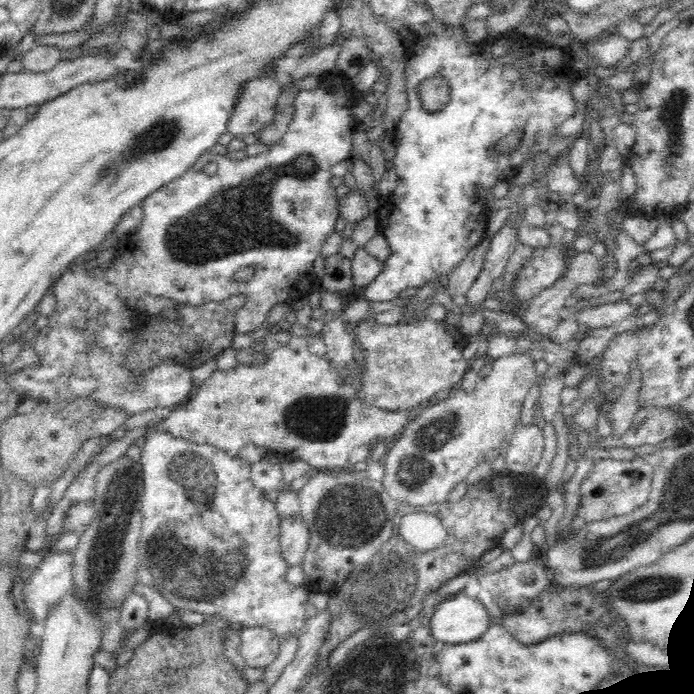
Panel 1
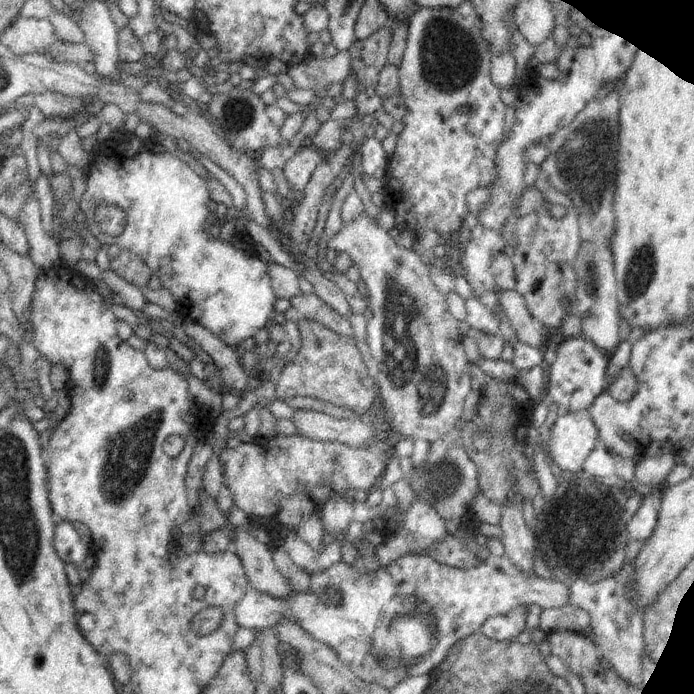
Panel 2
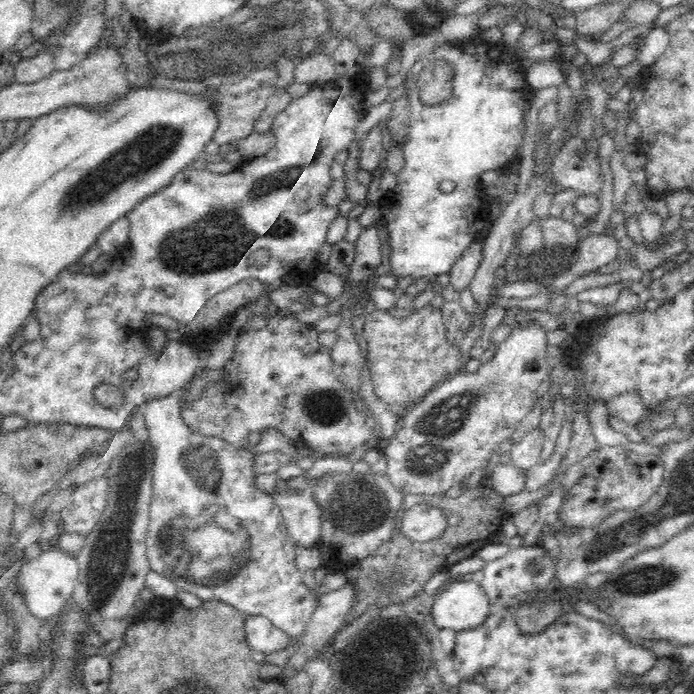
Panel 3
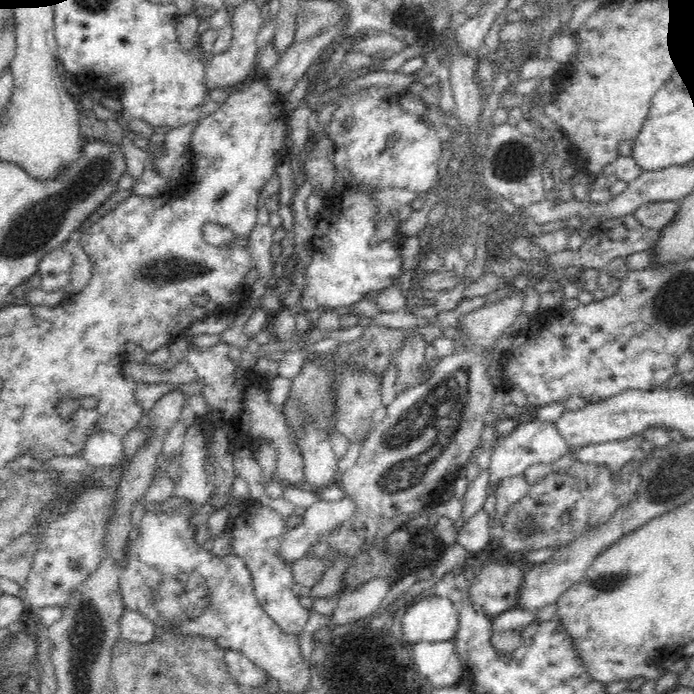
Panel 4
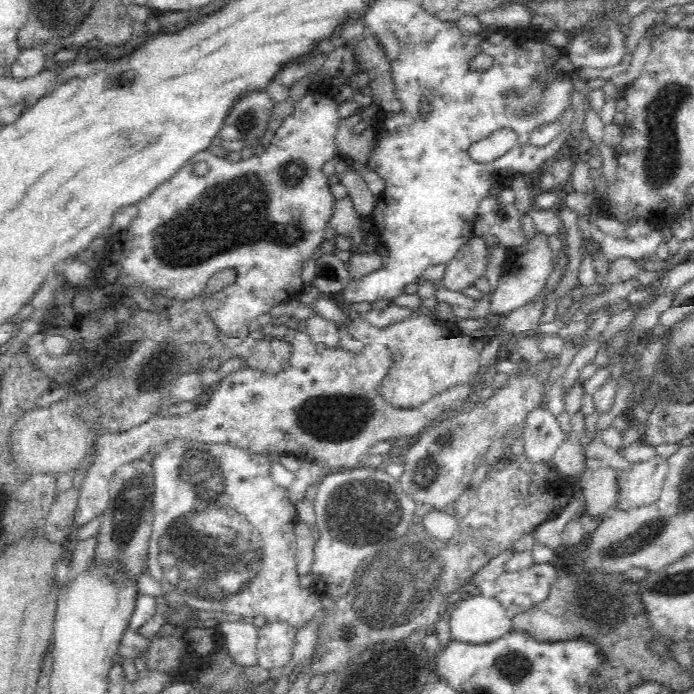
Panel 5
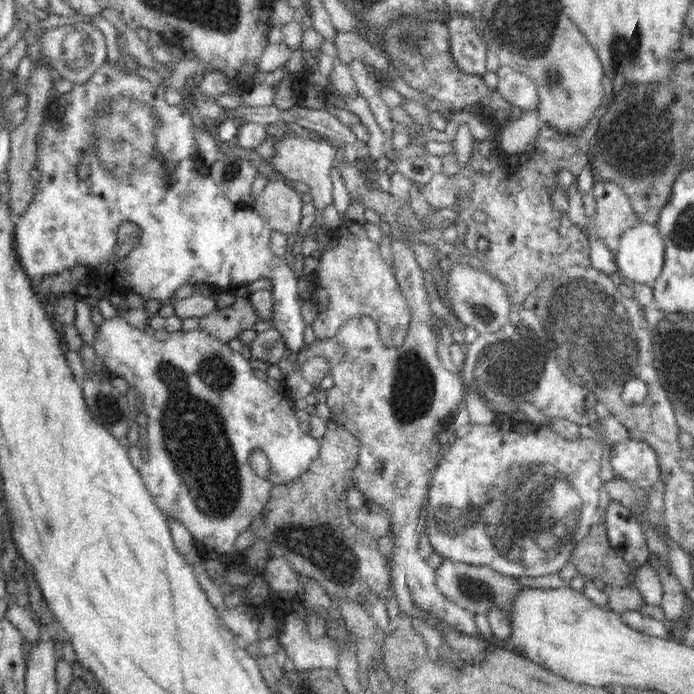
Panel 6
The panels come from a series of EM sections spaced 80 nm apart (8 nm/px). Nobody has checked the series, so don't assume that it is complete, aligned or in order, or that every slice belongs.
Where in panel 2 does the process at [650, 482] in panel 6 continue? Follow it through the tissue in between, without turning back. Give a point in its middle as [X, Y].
[509, 625]

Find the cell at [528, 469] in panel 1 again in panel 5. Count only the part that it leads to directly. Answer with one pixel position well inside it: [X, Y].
[542, 434]

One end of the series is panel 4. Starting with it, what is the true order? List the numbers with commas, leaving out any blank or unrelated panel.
4, 2, 3, 1, 5, 6

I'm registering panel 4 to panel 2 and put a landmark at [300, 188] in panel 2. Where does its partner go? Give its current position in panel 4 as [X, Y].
[486, 253]

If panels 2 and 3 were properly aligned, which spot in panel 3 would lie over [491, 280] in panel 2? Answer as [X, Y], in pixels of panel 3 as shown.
[557, 457]

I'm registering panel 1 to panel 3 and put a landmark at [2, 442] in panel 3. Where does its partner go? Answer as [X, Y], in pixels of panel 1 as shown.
[10, 430]

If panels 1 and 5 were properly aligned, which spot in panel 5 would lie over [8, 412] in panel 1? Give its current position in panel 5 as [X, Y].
[21, 411]

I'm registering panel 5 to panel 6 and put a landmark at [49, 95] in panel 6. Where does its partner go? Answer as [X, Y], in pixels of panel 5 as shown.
[550, 19]

